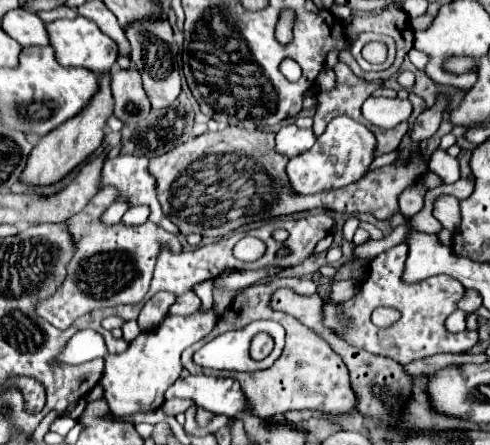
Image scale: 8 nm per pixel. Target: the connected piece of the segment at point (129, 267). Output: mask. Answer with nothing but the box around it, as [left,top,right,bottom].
[36,189,182,329]

